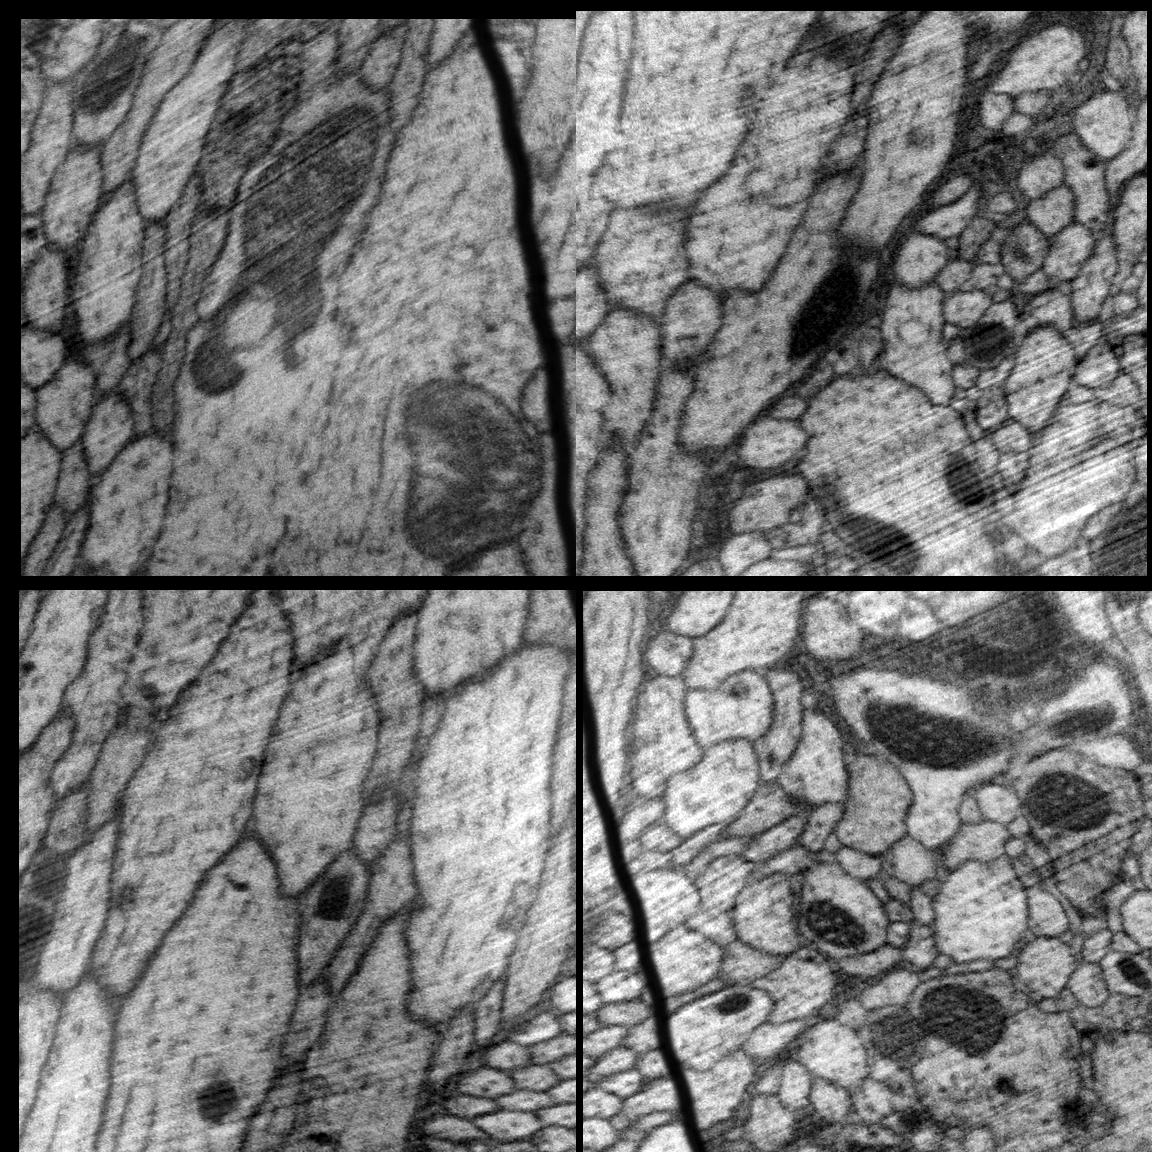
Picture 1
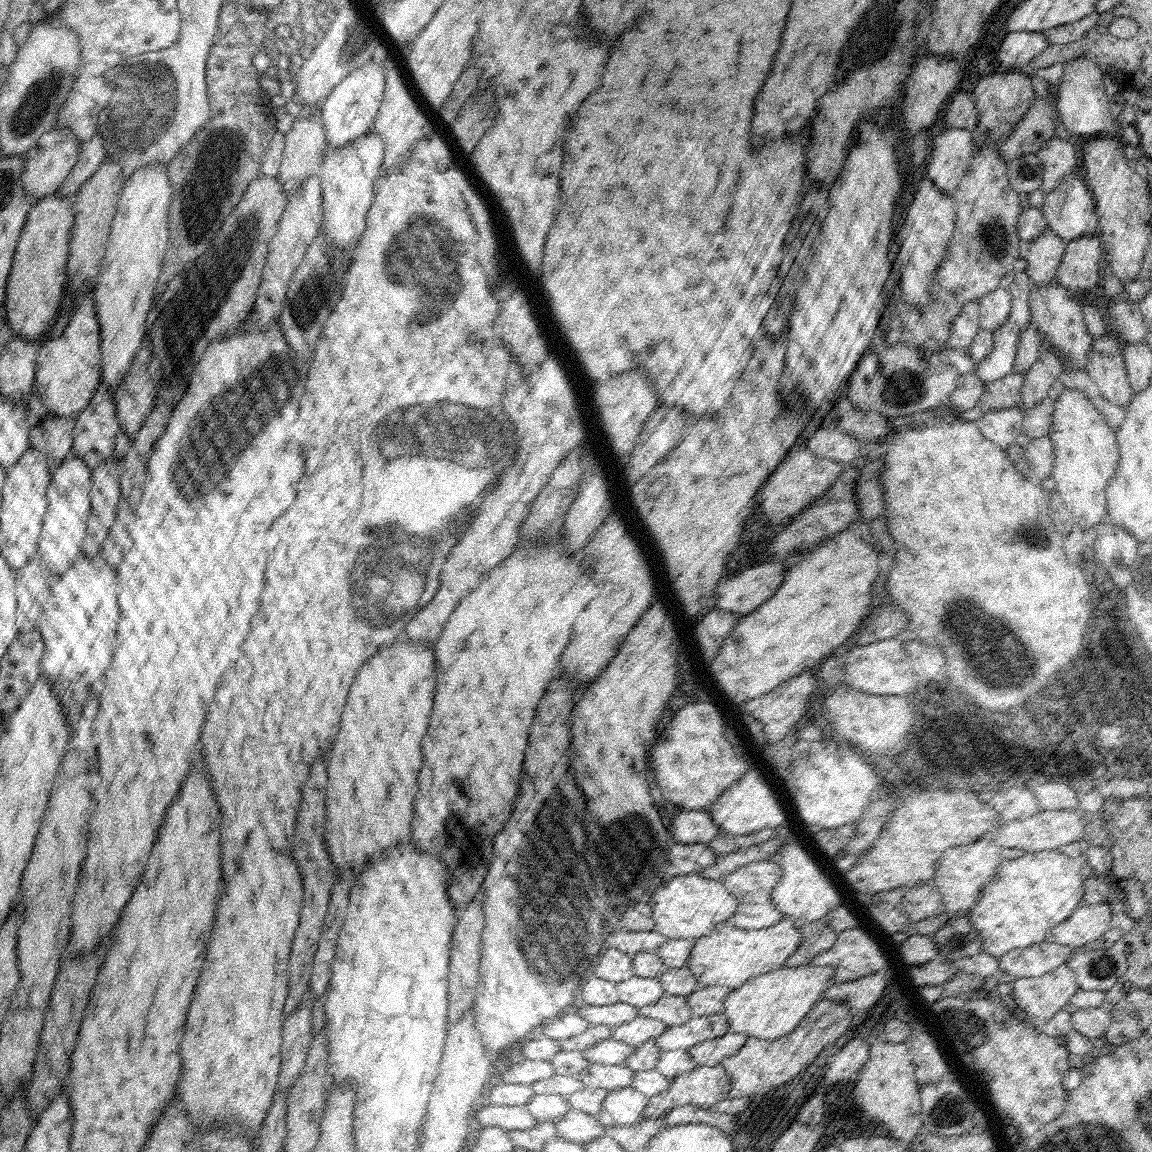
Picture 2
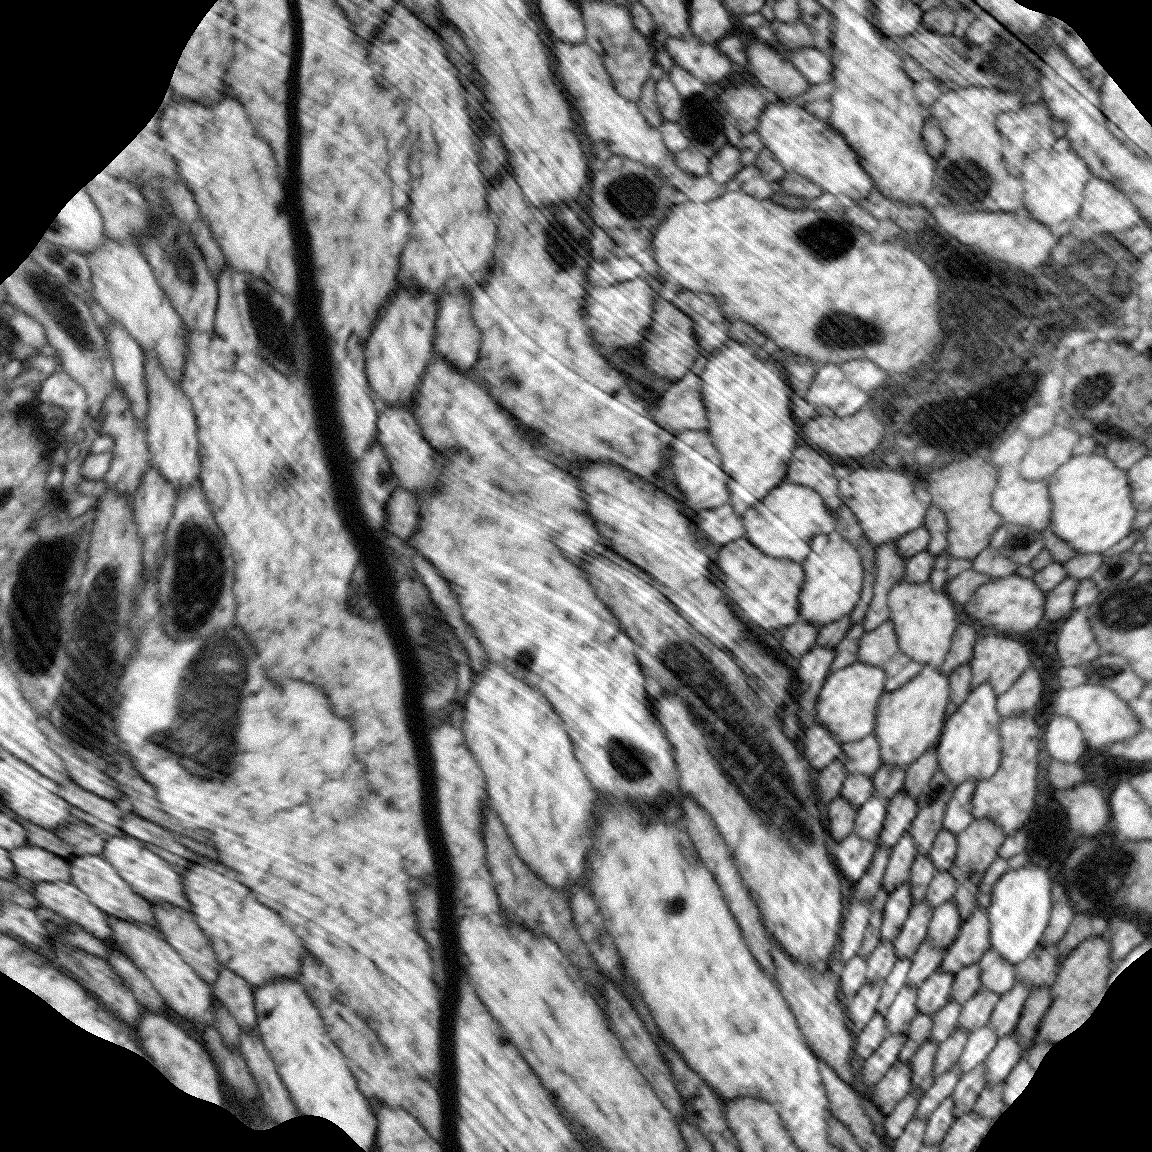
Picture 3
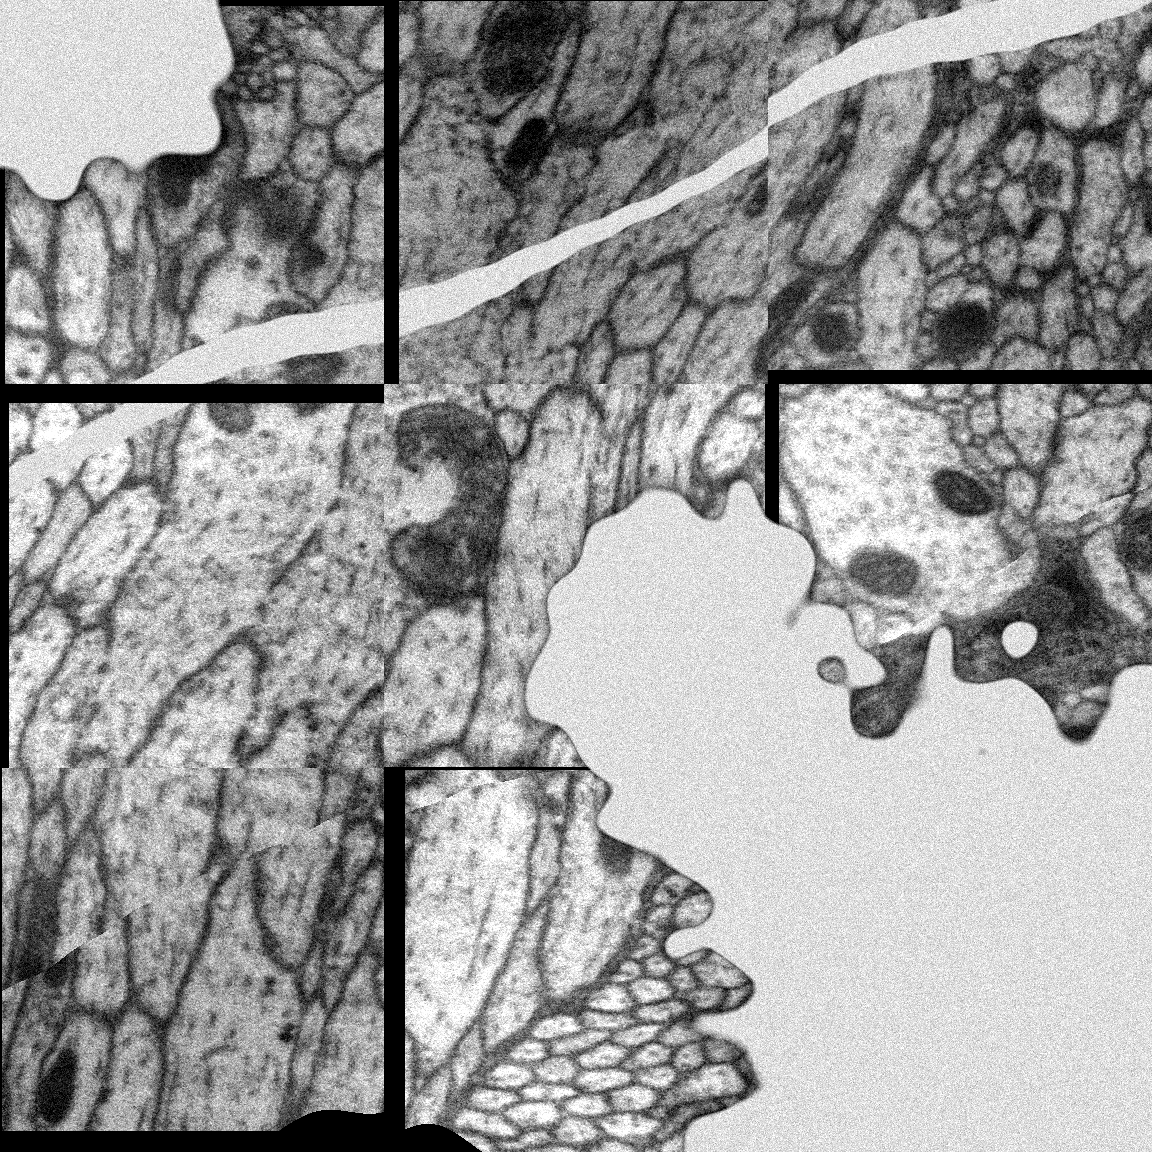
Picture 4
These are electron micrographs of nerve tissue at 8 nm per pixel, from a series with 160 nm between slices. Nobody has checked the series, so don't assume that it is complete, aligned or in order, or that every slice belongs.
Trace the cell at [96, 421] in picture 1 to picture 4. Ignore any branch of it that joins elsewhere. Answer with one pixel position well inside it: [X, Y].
[107, 471]

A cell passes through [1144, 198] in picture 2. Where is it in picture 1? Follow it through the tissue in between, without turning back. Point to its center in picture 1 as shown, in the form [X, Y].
[1133, 218]

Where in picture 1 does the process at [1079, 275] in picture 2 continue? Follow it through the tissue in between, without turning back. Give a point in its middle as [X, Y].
[1068, 250]

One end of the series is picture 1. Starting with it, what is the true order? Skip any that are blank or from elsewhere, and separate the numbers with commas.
1, 4, 3, 2

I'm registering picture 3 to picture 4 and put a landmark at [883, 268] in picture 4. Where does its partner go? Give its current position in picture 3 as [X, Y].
[594, 113]

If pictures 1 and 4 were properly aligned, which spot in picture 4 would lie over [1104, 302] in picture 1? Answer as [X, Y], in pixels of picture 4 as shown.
[1075, 288]

